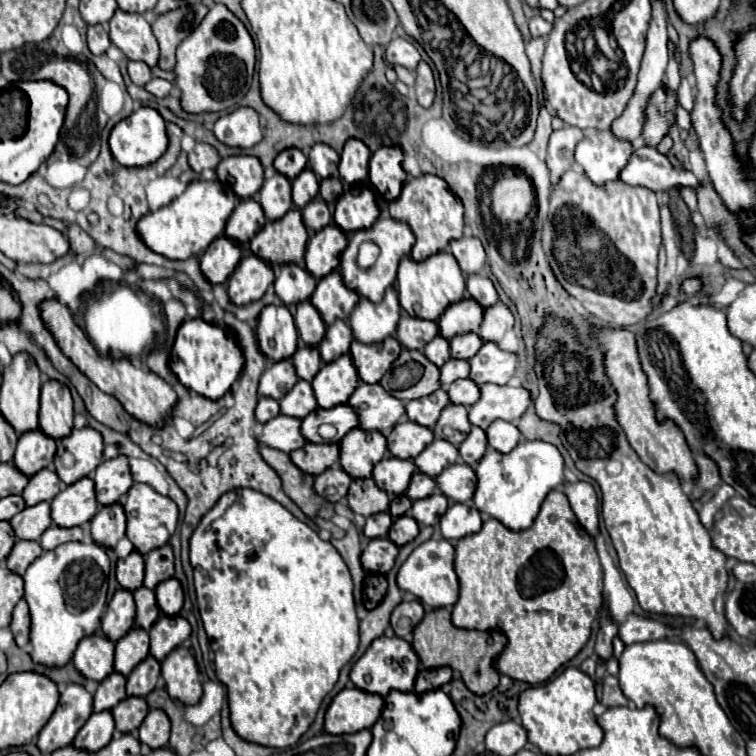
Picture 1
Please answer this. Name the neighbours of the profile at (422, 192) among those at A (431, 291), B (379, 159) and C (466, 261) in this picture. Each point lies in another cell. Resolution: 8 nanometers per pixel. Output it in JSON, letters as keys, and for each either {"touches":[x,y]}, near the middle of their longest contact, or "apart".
{"A":{"touches":[426,257]},"B":{"touches":[400,191]},"C":{"touches":[454,239]}}

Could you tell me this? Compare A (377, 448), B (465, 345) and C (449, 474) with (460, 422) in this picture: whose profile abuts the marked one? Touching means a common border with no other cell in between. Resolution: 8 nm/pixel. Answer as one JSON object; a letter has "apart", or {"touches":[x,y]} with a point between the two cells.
{"A":"apart","B":"apart","C":"apart"}

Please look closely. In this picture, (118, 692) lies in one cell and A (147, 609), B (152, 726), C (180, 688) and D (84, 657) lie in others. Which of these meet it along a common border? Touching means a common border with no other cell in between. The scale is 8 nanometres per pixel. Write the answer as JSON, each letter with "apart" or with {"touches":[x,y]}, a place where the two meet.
{"A":"apart","B":"apart","C":"apart","D":{"touches":[107,676]}}

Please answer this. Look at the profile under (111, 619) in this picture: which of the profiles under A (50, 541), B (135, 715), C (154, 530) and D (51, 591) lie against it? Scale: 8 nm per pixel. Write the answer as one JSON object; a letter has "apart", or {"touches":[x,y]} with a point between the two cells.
{"A":"apart","B":"apart","C":"apart","D":{"touches":[101,616]}}

